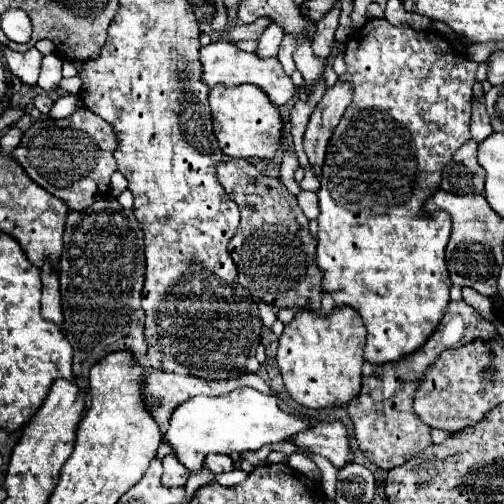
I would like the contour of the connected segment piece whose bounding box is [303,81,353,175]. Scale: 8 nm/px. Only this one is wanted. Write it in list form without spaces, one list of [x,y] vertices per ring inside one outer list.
[[[335,81],[333,87],[325,89],[321,101],[311,113],[311,119],[303,137],[303,147],[317,175],[321,173],[327,141],[333,129],[337,127],[343,111],[351,103],[351,97],[353,97],[353,85],[349,81]]]

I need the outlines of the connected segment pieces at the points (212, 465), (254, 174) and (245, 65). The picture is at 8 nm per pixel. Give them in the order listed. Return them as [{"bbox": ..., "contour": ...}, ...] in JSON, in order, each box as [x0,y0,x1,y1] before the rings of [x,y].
[{"bbox":[205,453,233,475],"contour":[[[211,453],[211,455],[207,455],[205,465],[207,465],[215,475],[219,475],[219,473],[225,473],[225,471],[231,471],[231,469],[233,469],[233,459],[231,459],[229,455],[215,455],[215,453]]]},{"bbox":[217,157,323,307],"contour":[[[231,157],[217,165],[219,183],[225,187],[227,195],[239,205],[241,223],[237,235],[229,241],[229,253],[239,271],[239,283],[251,291],[255,299],[263,299],[277,307],[321,307],[321,281],[323,273],[315,261],[317,239],[309,233],[309,219],[299,213],[297,197],[287,191],[287,187],[277,177],[263,175],[251,161],[243,161],[243,157]]]},{"bbox":[201,41,297,105],"contour":[[[217,41],[211,43],[207,47],[201,47],[201,61],[203,61],[203,81],[213,87],[217,83],[235,87],[235,85],[243,85],[243,83],[253,83],[259,85],[275,105],[287,105],[287,101],[291,101],[297,91],[295,91],[295,83],[293,79],[283,71],[283,67],[279,65],[277,57],[259,57],[257,53],[247,53],[241,51],[235,43],[229,41]]]}]

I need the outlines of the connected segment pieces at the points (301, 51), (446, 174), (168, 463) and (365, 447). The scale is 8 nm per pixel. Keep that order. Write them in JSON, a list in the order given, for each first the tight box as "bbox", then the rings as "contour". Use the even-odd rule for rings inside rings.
[{"bbox":[294,41,326,85],"contour":[[[303,41],[303,45],[295,49],[294,62],[303,79],[305,79],[305,83],[309,83],[309,85],[317,85],[317,81],[324,76],[326,59],[322,61],[313,57],[309,41]]]},{"bbox":[441,141,485,195],"contour":[[[467,141],[443,169],[441,189],[457,195],[483,193],[485,169],[477,161],[477,143]]]},{"bbox":[161,455,189,487],"contour":[[[167,455],[163,459],[163,477],[161,477],[161,483],[165,487],[183,487],[187,483],[187,477],[189,477],[189,471],[185,469],[185,465],[175,457],[175,455]]]},{"bbox":[347,355,431,469],"contour":[[[413,355],[393,361],[391,383],[385,383],[385,365],[363,363],[361,391],[351,399],[347,411],[355,425],[359,449],[381,469],[395,469],[431,445],[431,427],[413,413]]]}]

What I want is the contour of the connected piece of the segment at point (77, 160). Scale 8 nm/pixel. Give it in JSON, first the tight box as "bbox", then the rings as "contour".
{"bbox":[11,107,117,211],"contour":[[[79,107],[73,115],[69,115],[67,119],[41,119],[35,121],[21,137],[21,143],[17,145],[17,149],[11,153],[25,169],[25,173],[37,183],[41,185],[45,191],[49,191],[51,195],[63,199],[71,211],[83,211],[89,205],[93,205],[95,201],[99,201],[99,197],[111,197],[111,175],[117,171],[117,163],[113,157],[113,151],[117,149],[117,137],[111,129],[111,125],[107,121],[103,121],[101,117],[97,117],[95,113],[91,113],[89,109]]]}

